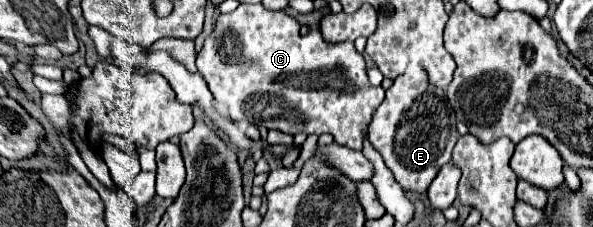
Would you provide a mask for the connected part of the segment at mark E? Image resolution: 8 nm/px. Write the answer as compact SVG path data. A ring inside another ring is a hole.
M409 66L405 74L397 76L387 90L383 104L369 126L369 142L383 156L395 180L413 192L425 192L441 166L451 160L453 146L459 138L455 112L449 106L445 92L429 82L423 66Z

